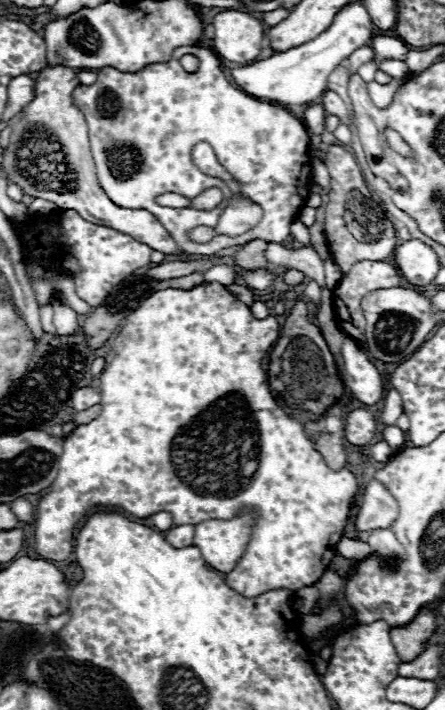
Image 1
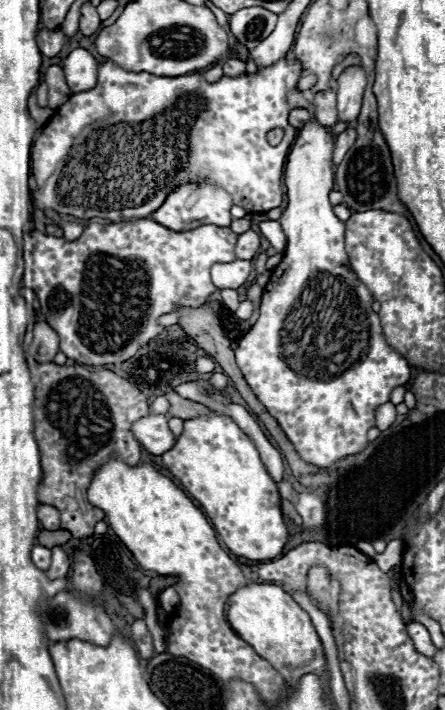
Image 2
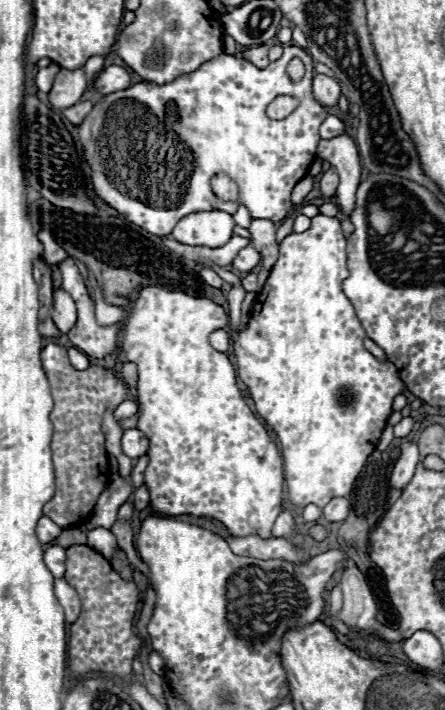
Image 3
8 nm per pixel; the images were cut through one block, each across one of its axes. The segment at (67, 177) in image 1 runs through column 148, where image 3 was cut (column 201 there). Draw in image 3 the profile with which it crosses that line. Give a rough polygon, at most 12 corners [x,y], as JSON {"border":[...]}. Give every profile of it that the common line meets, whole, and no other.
{"border":[[222,210],[182,218],[172,238],[220,248],[234,234],[234,218]]}

